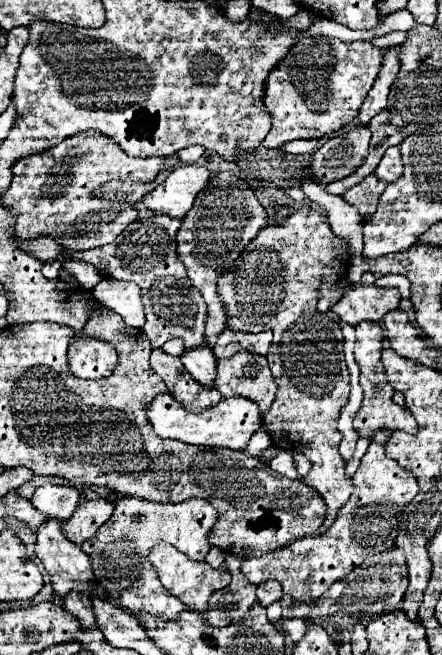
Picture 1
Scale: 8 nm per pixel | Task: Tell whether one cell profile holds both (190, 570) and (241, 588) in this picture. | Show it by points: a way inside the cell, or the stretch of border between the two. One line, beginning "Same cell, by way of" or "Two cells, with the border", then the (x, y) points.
Two cells, with the border (204, 614), (204, 612), (210, 609), (209, 599), (217, 591), (225, 590), (225, 587), (232, 583), (231, 572), (228, 568), (222, 566)

